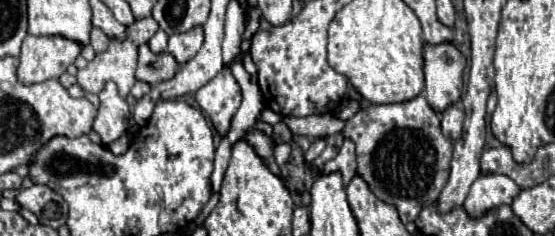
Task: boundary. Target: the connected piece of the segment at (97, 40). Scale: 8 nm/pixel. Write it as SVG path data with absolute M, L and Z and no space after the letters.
M94 27L94 29L90 31L90 45L94 47L94 51L96 51L96 53L100 53L100 51L104 51L104 49L106 49L108 39L110 39L110 37L108 37L104 31L100 31L98 27Z

